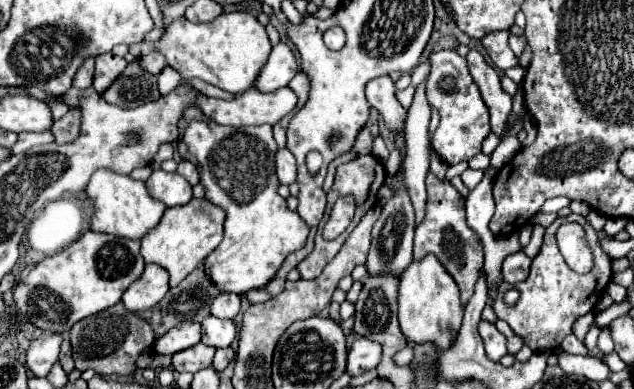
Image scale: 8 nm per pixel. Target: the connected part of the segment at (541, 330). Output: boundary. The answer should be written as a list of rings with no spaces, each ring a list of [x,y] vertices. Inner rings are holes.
[[[570,214],[566,218],[556,218],[548,228],[546,228],[546,236],[544,236],[544,244],[538,252],[538,256],[532,260],[532,268],[530,268],[530,274],[524,282],[512,286],[516,290],[520,290],[520,300],[516,302],[514,308],[508,308],[502,300],[504,292],[508,290],[508,284],[502,282],[500,288],[498,288],[498,296],[492,304],[496,316],[500,320],[506,320],[510,324],[510,328],[520,334],[524,338],[524,342],[534,350],[556,350],[560,346],[560,342],[572,334],[572,324],[588,314],[594,304],[598,302],[596,298],[606,290],[606,286],[610,284],[612,280],[612,258],[602,250],[600,246],[600,236],[598,232],[590,226],[590,222],[584,218],[584,216],[576,216],[576,214]],[[566,220],[570,222],[578,222],[580,226],[584,226],[586,234],[588,234],[588,240],[590,240],[590,246],[592,246],[592,252],[594,252],[594,268],[592,272],[588,274],[576,274],[574,270],[568,268],[568,264],[564,262],[558,246],[556,246],[556,230],[560,224],[564,224]]]

